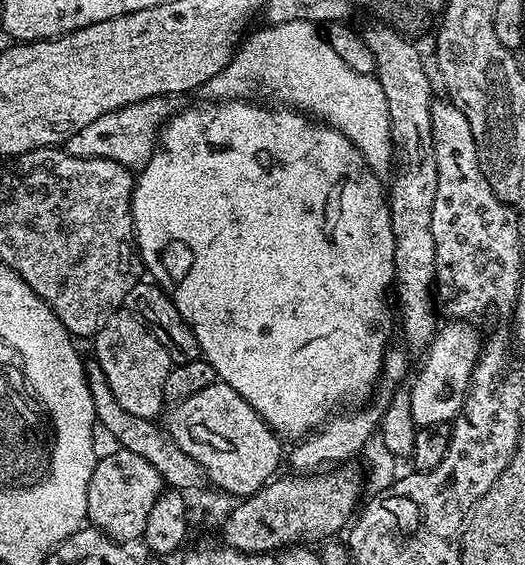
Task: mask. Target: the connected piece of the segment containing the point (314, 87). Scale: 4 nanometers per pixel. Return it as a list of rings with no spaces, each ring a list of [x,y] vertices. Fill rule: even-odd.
[[[289,22],[264,28],[260,33],[246,34],[231,63],[207,82],[206,92],[211,92],[215,99],[239,99],[254,85],[264,85],[273,96],[283,100],[280,102],[341,131],[358,147],[374,173],[386,174],[393,165],[393,146],[389,103],[385,103],[379,78],[361,74],[345,63],[329,47],[318,24]]]

